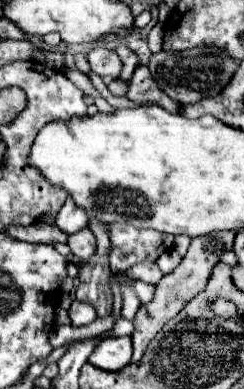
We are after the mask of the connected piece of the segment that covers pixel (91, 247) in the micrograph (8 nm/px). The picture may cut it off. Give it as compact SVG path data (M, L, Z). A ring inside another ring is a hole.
M84 227L78 233L70 235L68 247L72 249L72 255L76 255L78 259L88 259L96 251L96 237L88 227Z

